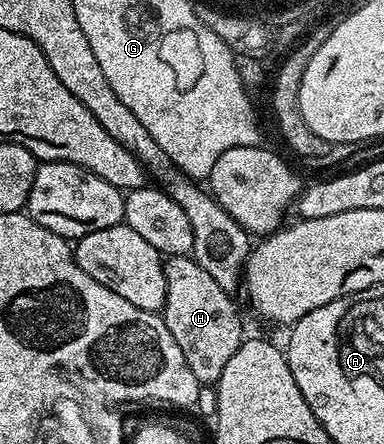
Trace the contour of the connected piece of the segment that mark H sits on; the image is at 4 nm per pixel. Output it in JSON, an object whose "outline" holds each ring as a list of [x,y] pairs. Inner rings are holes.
{"outline":[[[191,254],[187,255],[169,255],[164,259],[164,272],[166,273],[166,301],[164,302],[164,310],[162,316],[165,321],[166,328],[170,331],[175,341],[178,341],[178,346],[182,349],[182,354],[186,359],[186,365],[190,367],[194,377],[201,385],[215,385],[222,377],[222,369],[226,369],[226,364],[230,362],[230,357],[234,357],[234,353],[238,353],[238,349],[243,345],[246,332],[240,324],[240,315],[236,312],[236,303],[232,300],[233,296],[229,292],[222,289],[222,285],[218,285],[218,281],[214,281],[214,277],[210,277],[210,273],[206,273],[206,269],[202,269],[202,265],[198,265],[198,261],[193,259]]]}

